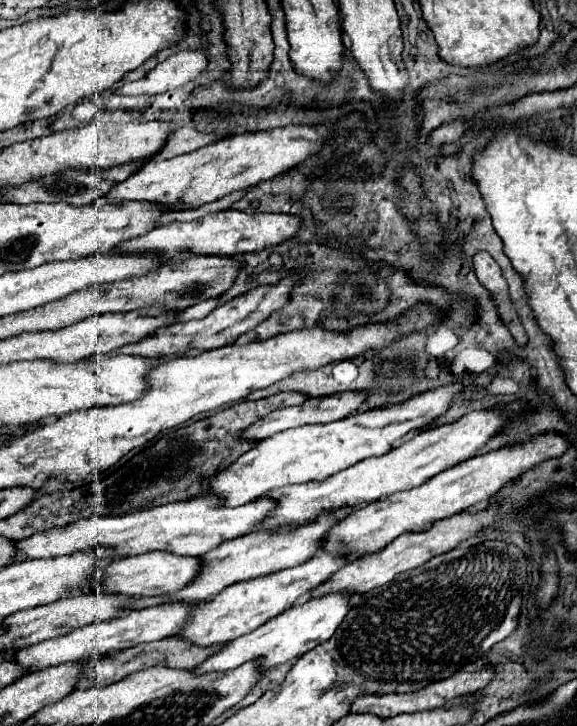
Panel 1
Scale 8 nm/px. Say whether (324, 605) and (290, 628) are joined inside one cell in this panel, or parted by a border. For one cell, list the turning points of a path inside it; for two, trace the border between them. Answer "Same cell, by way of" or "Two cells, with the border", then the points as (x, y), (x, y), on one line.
Same cell, by way of (306, 620)

